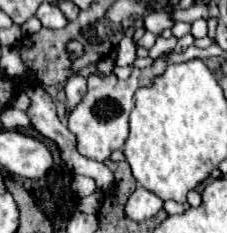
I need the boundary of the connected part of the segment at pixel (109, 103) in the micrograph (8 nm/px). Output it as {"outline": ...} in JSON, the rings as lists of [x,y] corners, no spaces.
{"outline":[[[157,58],[157,62],[145,70],[133,68],[133,74],[129,80],[119,80],[117,76],[89,76],[89,92],[81,100],[81,104],[67,116],[69,130],[77,136],[77,150],[91,158],[105,162],[113,150],[123,148],[127,134],[129,134],[129,112],[133,110],[133,94],[139,86],[149,86],[151,80],[167,68],[167,62],[163,58]]]}

